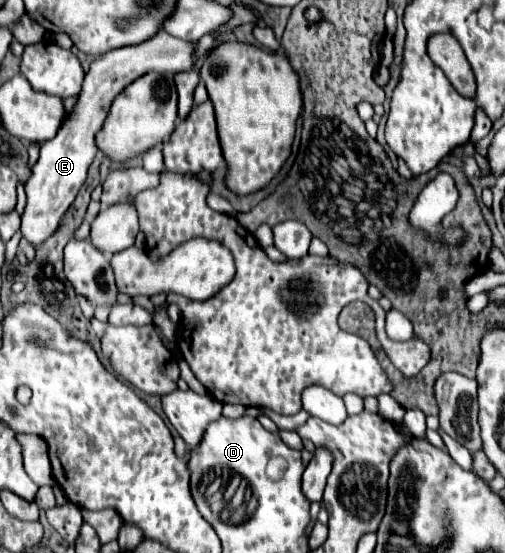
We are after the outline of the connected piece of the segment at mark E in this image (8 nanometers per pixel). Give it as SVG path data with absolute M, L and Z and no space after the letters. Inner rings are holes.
M158 32L158 36L152 36L150 40L144 40L136 46L118 48L114 52L106 52L98 60L92 62L82 92L78 96L78 104L70 112L70 116L64 120L58 134L44 142L40 146L40 158L32 168L32 176L26 182L26 208L22 214L22 238L28 240L28 244L36 250L40 248L58 228L64 212L74 202L80 186L86 180L88 166L98 154L96 146L96 132L100 132L114 98L136 78L140 78L146 72L160 72L160 74L176 74L192 68L192 52L194 44L174 38L166 32Z

